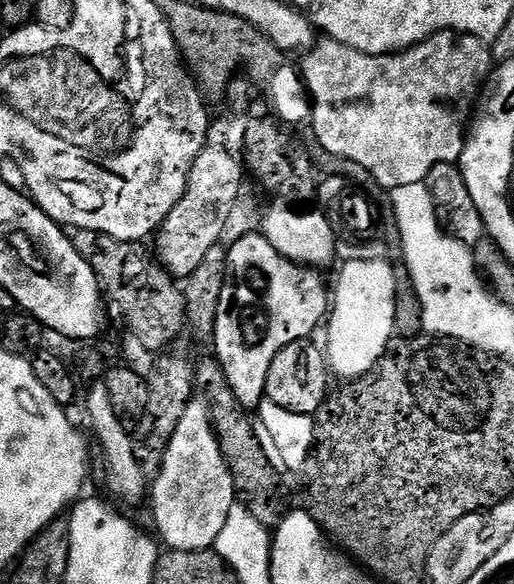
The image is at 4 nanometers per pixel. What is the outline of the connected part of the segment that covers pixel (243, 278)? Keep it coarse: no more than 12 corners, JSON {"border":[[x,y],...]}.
{"border":[[263,232],[226,253],[212,339],[238,403],[330,313],[317,270]]}

